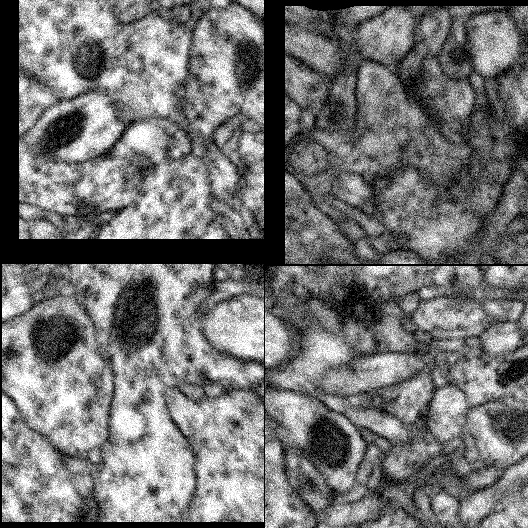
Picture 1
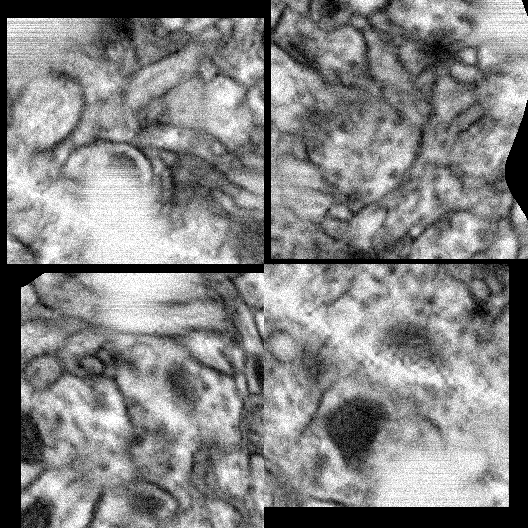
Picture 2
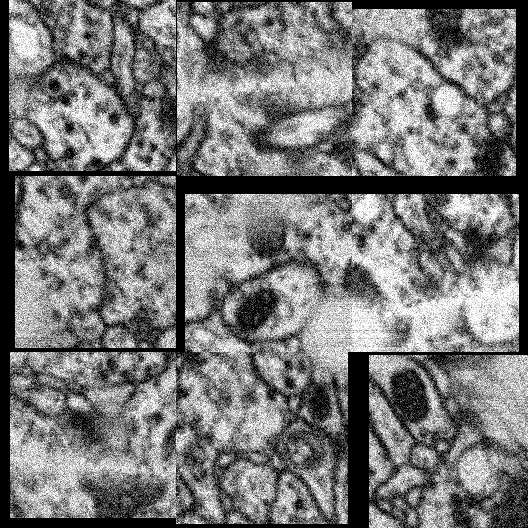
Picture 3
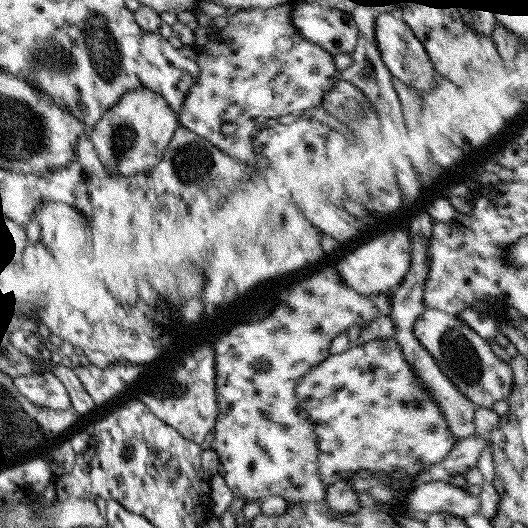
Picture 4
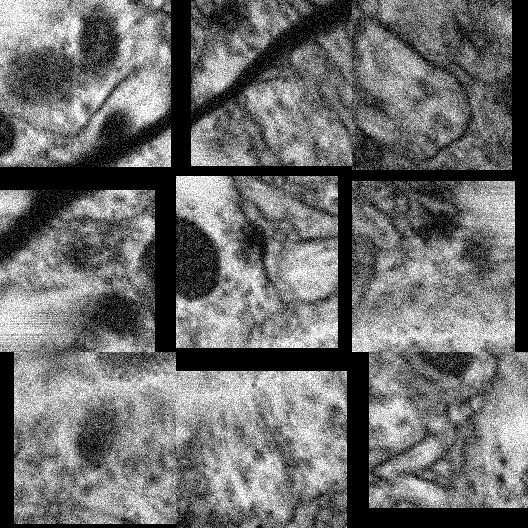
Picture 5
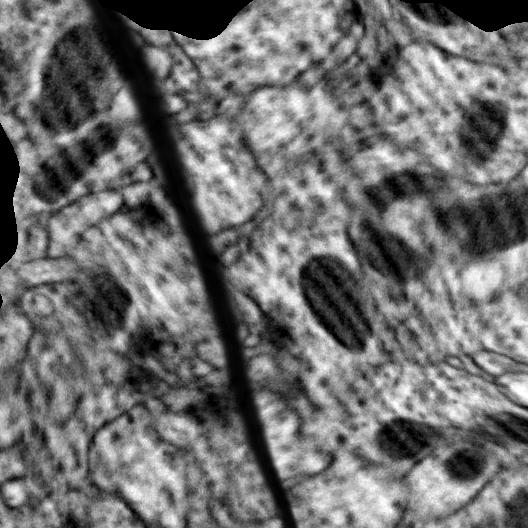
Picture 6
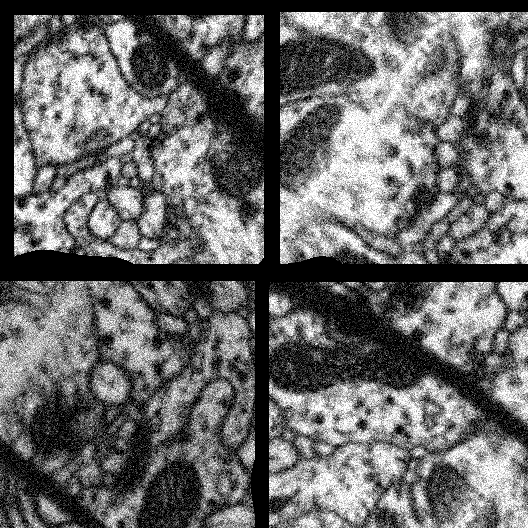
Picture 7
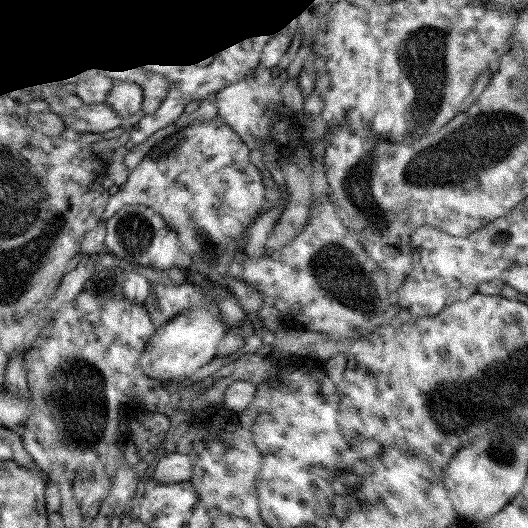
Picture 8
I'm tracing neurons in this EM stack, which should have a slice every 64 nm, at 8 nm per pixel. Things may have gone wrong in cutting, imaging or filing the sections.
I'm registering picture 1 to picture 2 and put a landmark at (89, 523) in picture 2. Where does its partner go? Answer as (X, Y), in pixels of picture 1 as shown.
(115, 143)

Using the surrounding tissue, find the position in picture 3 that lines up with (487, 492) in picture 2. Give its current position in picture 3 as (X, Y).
(37, 261)

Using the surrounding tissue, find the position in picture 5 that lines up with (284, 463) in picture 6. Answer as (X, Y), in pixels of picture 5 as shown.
(268, 97)

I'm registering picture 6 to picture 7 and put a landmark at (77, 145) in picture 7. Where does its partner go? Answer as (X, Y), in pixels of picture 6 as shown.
(189, 137)

